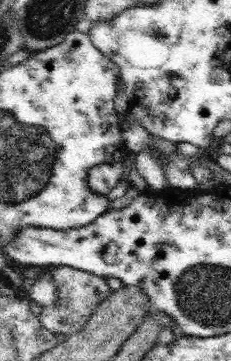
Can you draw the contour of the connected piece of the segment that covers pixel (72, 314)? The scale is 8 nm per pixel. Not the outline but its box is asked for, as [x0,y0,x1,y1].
[39,265,110,335]

